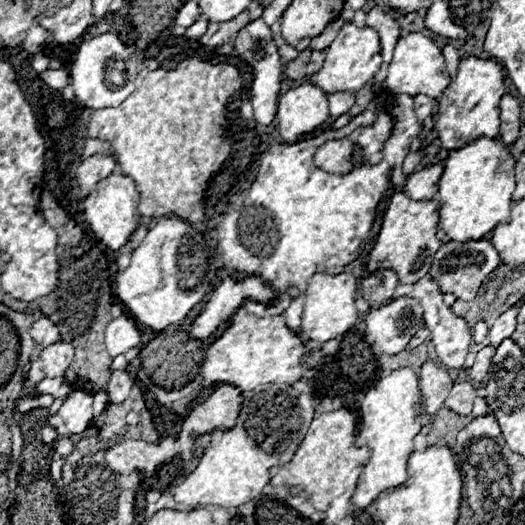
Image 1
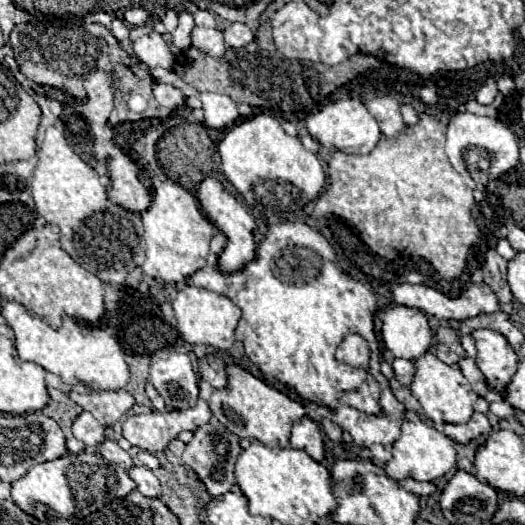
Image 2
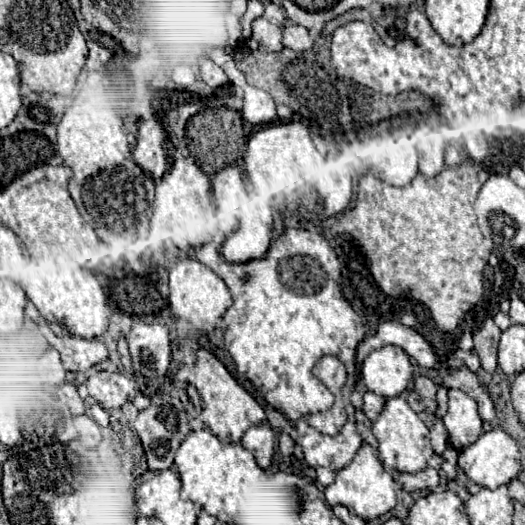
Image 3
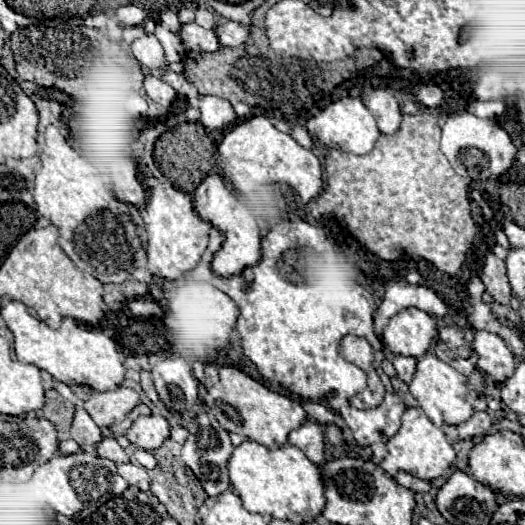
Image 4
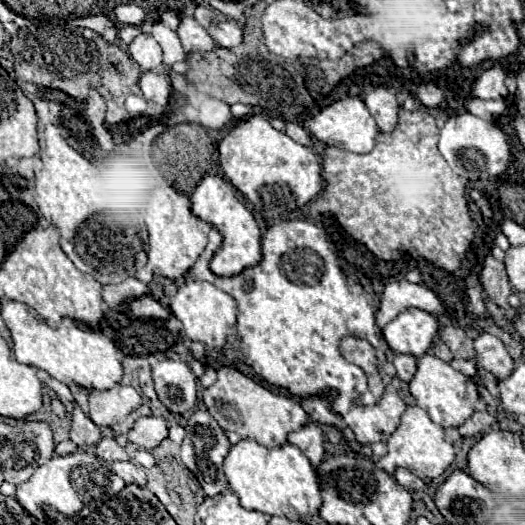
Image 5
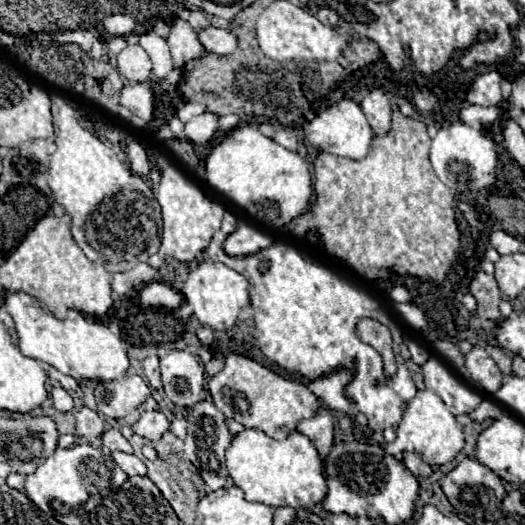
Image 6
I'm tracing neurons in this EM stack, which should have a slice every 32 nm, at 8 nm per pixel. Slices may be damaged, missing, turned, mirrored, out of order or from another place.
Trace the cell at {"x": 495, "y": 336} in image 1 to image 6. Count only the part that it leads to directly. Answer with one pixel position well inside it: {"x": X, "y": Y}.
{"x": 129, "y": 463}

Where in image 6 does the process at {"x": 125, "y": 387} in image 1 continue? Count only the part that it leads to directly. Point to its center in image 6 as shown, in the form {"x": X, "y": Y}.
{"x": 139, "y": 98}

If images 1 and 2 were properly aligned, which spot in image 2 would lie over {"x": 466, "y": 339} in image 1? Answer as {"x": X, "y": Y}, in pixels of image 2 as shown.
{"x": 145, "y": 446}

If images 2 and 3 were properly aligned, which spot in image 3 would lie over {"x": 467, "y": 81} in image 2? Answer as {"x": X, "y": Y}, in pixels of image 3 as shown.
{"x": 516, "y": 145}

